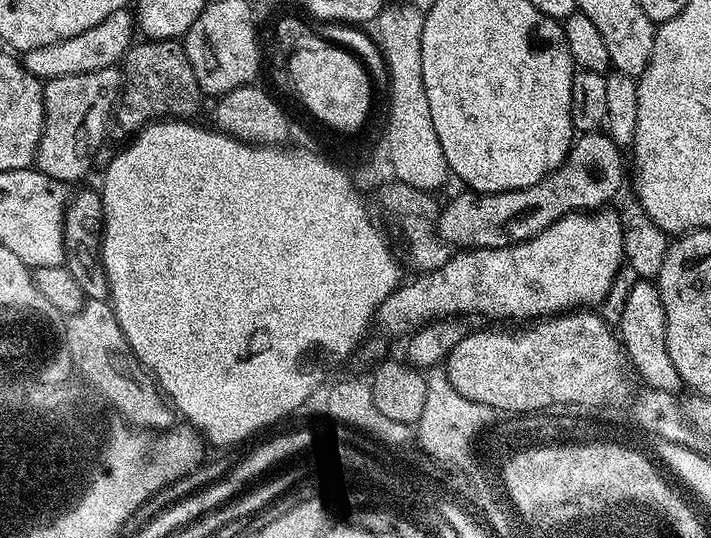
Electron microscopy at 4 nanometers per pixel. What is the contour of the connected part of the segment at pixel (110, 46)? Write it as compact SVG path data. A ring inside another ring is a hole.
M128 8L114 10L110 18L102 18L98 26L90 26L90 30L82 30L82 34L74 34L74 38L66 38L54 46L42 46L38 50L23 53L22 63L26 71L44 82L70 74L90 74L94 70L115 68L132 47L137 32L136 21Z

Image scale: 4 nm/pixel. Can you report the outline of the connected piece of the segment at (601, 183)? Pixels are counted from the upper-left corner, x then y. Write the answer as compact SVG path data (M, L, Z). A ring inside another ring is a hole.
M603 131L585 132L573 143L571 150L568 152L568 157L560 163L560 167L556 171L551 172L546 178L542 178L538 182L534 182L534 186L523 188L522 190L510 190L509 192L473 192L471 190L461 191L461 196L453 198L449 204L445 203L440 210L440 218L438 221L438 235L442 237L448 245L456 250L471 250L474 248L505 248L511 244L520 244L524 240L534 238L538 234L542 234L542 230L546 230L546 226L550 226L554 222L558 222L558 218L562 218L571 212L594 212L603 209L616 195L620 192L620 187L624 184L624 164L626 168L626 160L620 157L622 152L621 145L615 144L609 136Z

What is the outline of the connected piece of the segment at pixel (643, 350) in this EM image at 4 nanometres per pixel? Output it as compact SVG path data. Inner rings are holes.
M644 278L637 279L634 290L630 290L630 295L626 297L618 335L631 367L640 371L649 389L673 394L681 391L680 375L678 370L674 370L674 362L670 362L670 354L666 350L666 310L662 306L659 287L653 281L651 284Z

